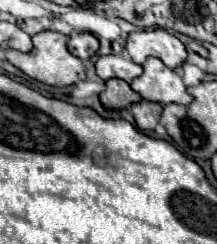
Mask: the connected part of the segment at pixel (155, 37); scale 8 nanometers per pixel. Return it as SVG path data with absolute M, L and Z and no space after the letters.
M163 28L131 32L125 48L135 64L143 64L149 56L155 56L161 58L167 68L177 68L187 60L183 42Z

